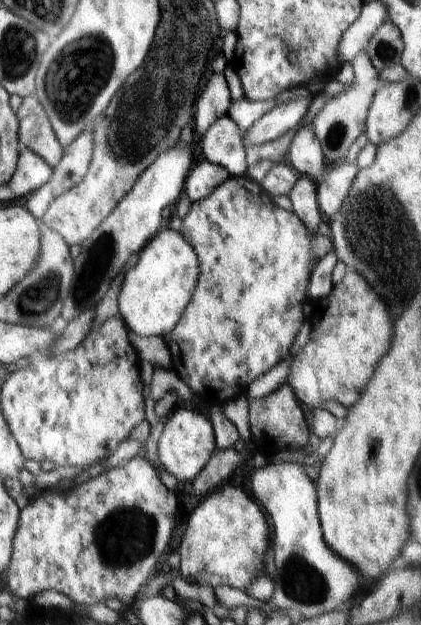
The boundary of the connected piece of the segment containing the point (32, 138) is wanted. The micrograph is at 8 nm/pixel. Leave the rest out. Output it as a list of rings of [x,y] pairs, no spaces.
[[[37,96],[23,98],[16,116],[21,146],[42,157],[52,168],[57,167],[65,149],[59,143],[46,109],[39,103]]]

